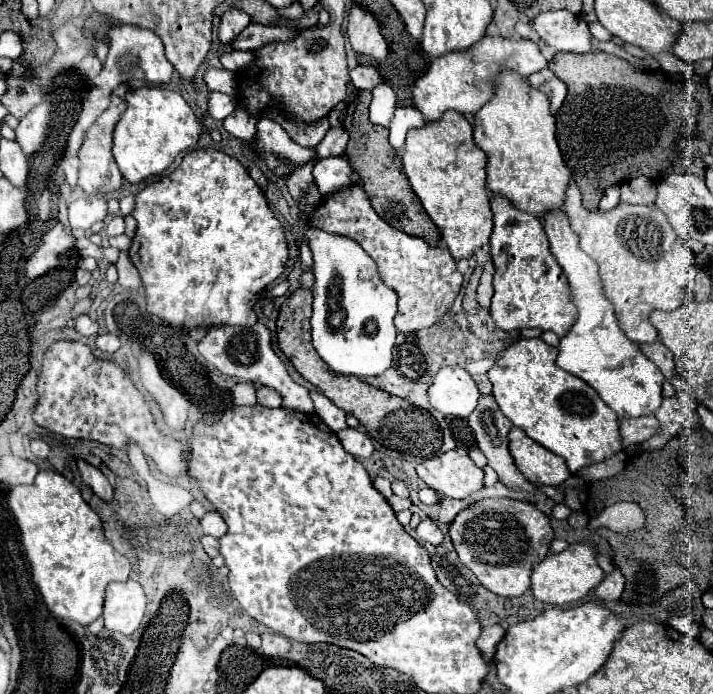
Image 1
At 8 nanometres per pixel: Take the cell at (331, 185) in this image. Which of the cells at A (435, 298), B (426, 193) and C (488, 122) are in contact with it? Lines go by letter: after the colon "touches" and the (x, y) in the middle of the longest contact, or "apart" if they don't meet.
A: touches (338, 191)
B: apart
C: apart

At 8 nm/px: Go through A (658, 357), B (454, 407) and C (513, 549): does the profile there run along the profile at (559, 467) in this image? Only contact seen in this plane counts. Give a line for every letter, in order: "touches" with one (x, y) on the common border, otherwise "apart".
A: apart
B: apart
C: apart

